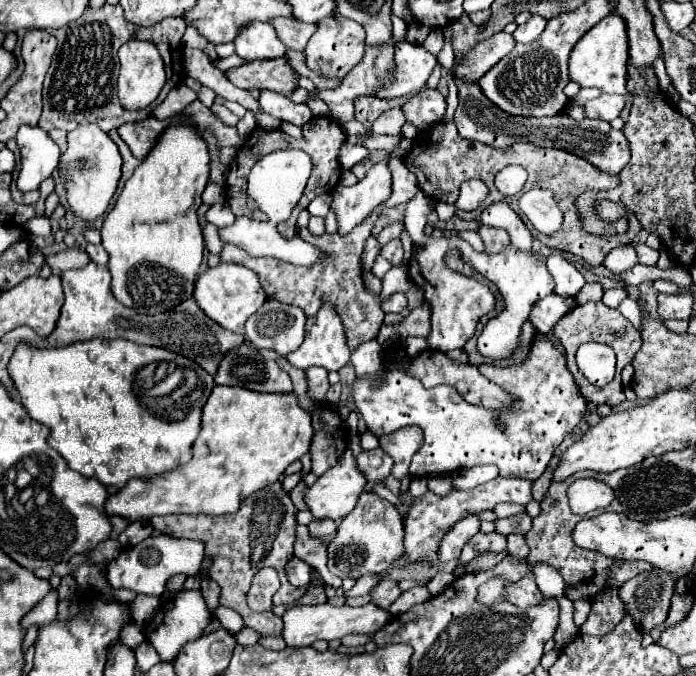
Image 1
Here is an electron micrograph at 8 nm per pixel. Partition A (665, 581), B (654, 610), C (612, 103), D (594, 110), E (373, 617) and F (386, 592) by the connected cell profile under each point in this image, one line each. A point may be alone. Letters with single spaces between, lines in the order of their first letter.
A B
C D
E
F

